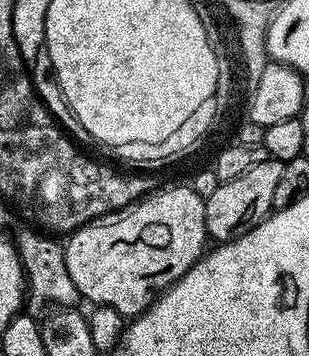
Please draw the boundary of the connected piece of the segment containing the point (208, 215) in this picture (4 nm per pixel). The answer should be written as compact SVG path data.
M268 158L253 169L233 177L233 181L220 183L217 193L205 201L205 225L207 234L216 244L228 243L231 239L241 237L251 231L262 219L266 219L273 210L273 192L279 179L283 163L275 158Z

